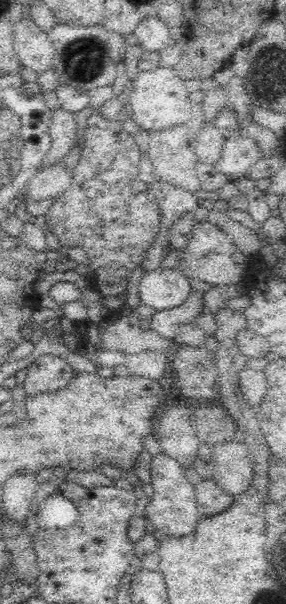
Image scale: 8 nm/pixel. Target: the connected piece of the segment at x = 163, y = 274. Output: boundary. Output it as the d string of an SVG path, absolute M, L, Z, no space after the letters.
M159 267L144 273L139 282L143 311L181 306L191 292L191 282L179 269Z

